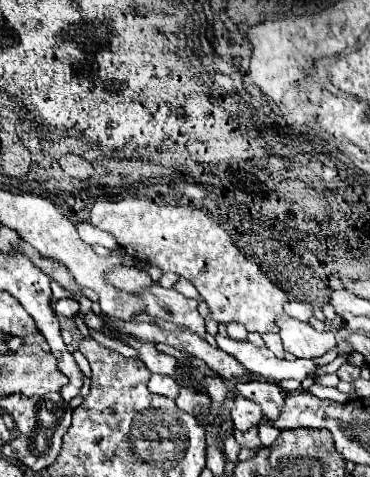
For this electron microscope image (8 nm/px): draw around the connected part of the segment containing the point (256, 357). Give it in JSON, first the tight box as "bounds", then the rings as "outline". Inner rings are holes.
{"bounds":[214,334,316,380],"outline":[[[216,334],[214,336],[220,350],[232,354],[238,362],[244,364],[244,368],[256,376],[262,376],[264,380],[284,380],[284,378],[294,378],[294,380],[304,380],[314,368],[316,364],[312,364],[312,360],[278,360],[266,346],[258,348],[254,346],[250,340],[234,340],[230,336],[222,336]]]}

